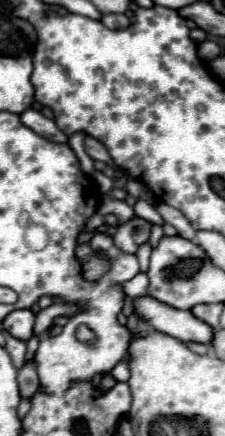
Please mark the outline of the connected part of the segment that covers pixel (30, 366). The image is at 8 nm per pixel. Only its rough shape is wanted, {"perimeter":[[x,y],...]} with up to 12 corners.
{"perimeter":[[35,362],[19,370],[19,390],[23,398],[39,390]]}

